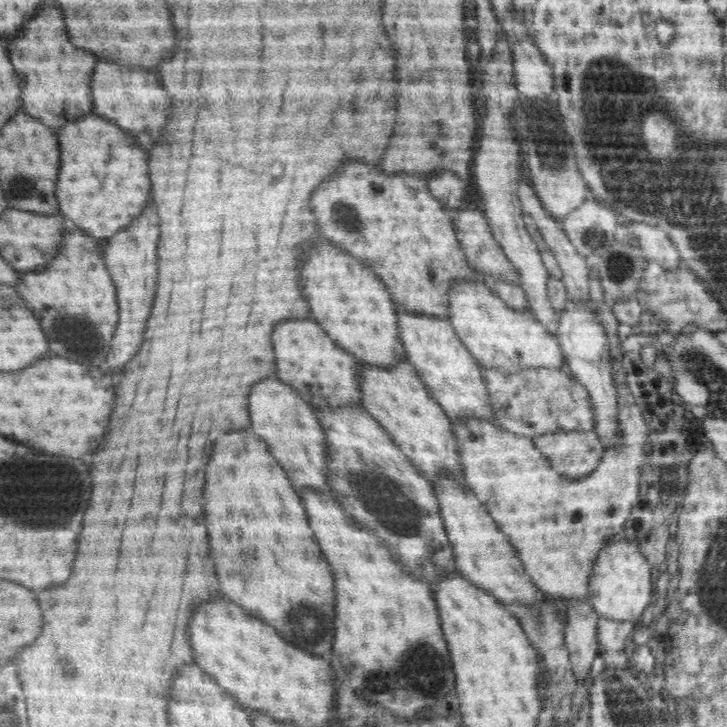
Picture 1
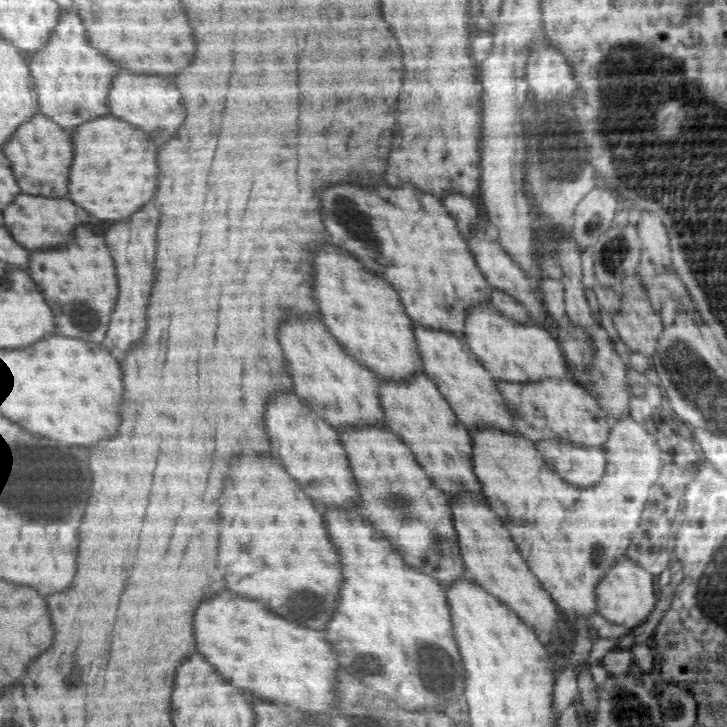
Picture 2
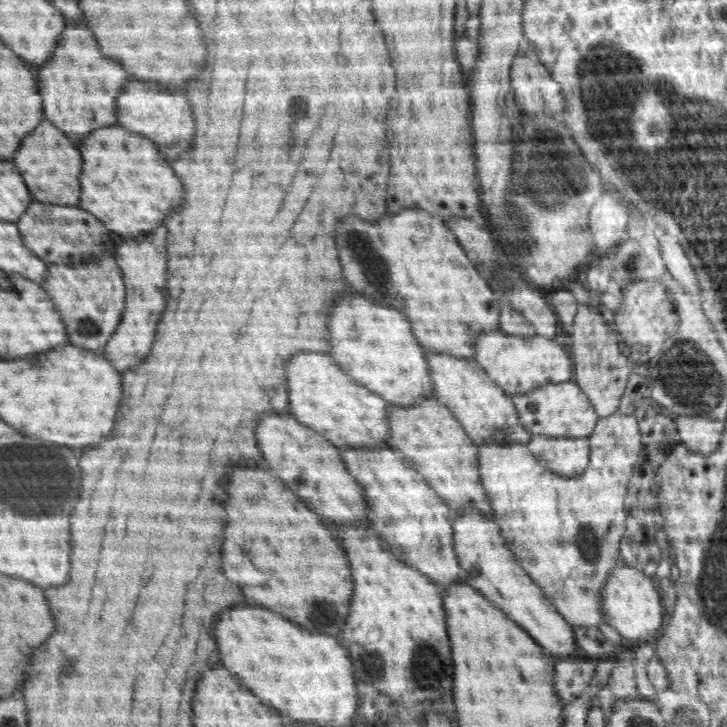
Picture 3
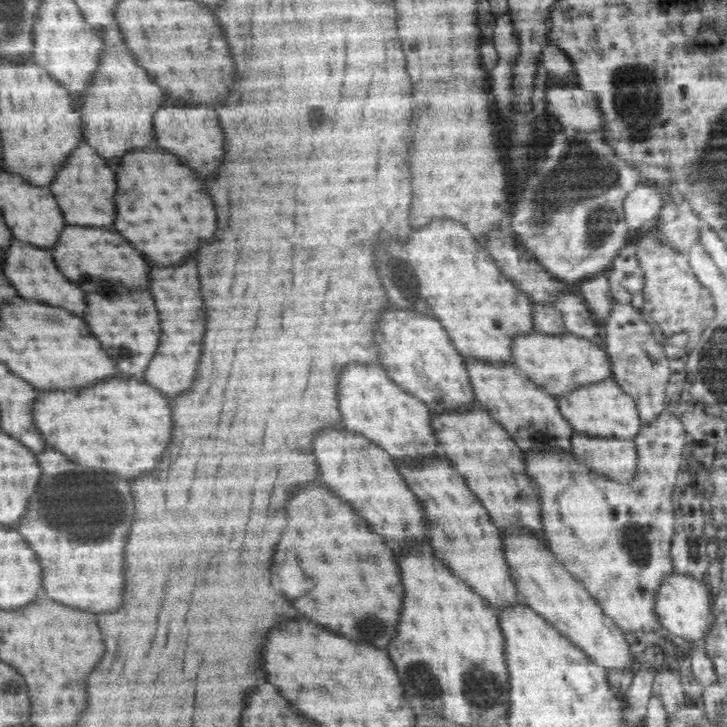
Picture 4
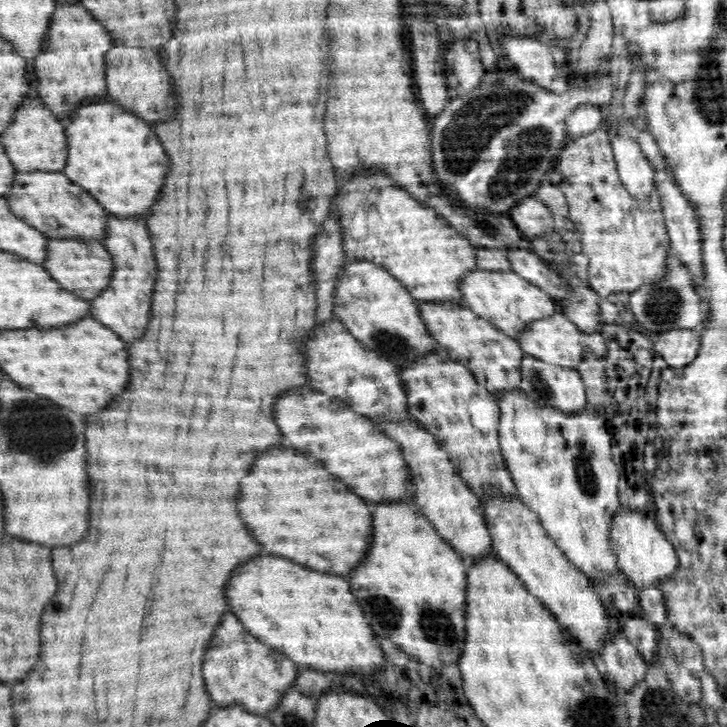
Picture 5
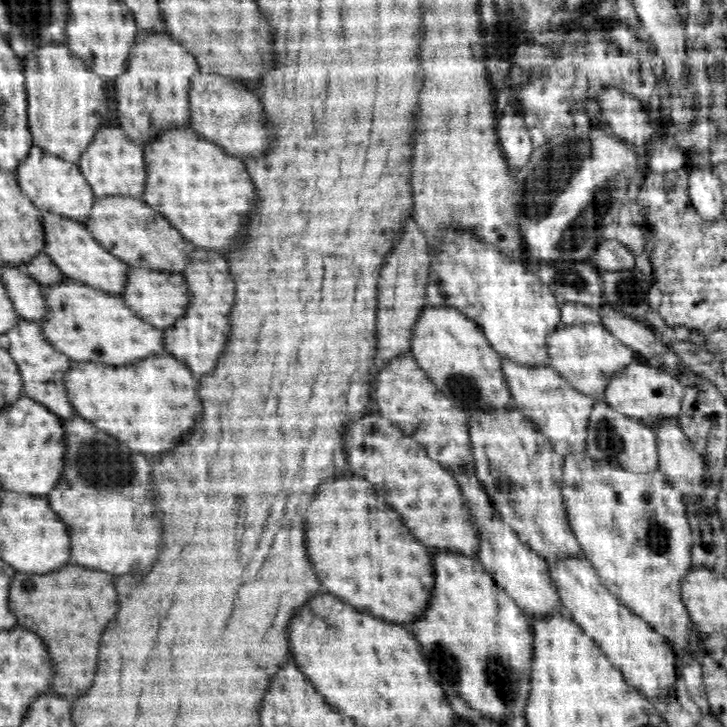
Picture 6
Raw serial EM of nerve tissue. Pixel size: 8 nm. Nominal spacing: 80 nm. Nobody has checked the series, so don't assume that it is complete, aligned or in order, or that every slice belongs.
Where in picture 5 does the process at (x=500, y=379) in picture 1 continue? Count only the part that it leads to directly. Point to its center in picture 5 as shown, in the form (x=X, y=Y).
(x=559, y=342)

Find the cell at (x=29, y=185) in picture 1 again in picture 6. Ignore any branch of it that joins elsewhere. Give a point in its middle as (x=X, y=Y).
(x=115, y=167)

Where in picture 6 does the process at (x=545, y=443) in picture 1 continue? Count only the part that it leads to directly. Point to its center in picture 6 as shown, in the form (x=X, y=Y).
(x=615, y=439)

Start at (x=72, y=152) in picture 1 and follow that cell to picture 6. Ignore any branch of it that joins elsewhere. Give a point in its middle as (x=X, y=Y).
(x=206, y=194)

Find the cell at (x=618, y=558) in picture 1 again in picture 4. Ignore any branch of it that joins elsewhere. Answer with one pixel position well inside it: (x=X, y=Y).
(x=684, y=608)

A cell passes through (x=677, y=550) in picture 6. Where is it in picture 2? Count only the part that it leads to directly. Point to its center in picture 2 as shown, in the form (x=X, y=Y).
(x=573, y=536)

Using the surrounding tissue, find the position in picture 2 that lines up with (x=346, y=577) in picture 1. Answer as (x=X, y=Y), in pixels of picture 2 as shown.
(x=345, y=568)

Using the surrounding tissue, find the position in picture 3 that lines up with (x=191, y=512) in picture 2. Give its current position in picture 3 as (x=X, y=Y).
(x=180, y=513)

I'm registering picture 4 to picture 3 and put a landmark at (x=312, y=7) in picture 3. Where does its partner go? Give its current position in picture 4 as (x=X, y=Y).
(x=325, y=18)

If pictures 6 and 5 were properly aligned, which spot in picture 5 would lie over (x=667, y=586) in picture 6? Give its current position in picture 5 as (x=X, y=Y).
(x=604, y=535)

